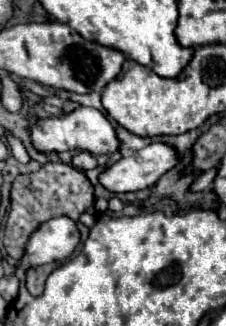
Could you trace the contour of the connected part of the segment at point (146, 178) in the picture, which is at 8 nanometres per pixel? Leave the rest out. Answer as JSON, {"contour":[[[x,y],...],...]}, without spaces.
{"contour":[[[150,143],[132,157],[122,157],[100,175],[100,183],[112,193],[140,191],[152,187],[166,171],[178,165],[180,157],[172,145]]]}

